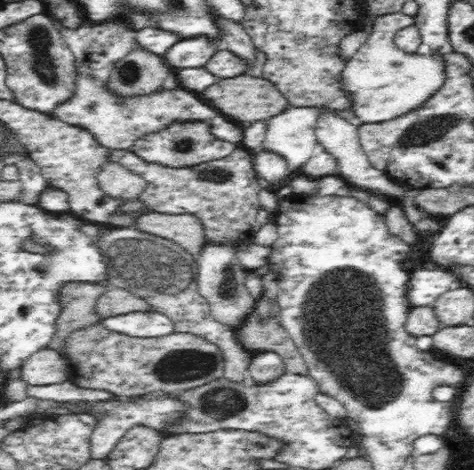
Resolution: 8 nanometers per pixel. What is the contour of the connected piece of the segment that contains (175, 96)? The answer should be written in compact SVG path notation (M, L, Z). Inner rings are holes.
M80 75L75 98L59 108L56 118L88 131L96 142L110 151L128 151L136 146L140 139L163 134L174 126L184 126L188 123L208 124L209 120L219 115L218 112L212 112L212 107L208 104L200 104L201 99L194 96L196 95L191 92L180 90L178 86L175 90L164 90L162 94L152 95L151 98L136 99L130 107L120 107L120 103L116 102L108 91L104 91L104 83Z

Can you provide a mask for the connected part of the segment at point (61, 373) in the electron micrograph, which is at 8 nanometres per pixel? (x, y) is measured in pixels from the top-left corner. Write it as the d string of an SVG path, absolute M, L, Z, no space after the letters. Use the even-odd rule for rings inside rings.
M44 349L26 359L20 367L20 380L27 386L58 384L68 378L67 359L52 349Z

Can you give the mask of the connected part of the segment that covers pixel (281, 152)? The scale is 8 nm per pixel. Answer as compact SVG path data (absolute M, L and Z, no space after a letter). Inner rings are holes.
M288 106L280 114L265 121L266 132L264 132L264 138L260 142L260 147L251 152L262 151L264 153L272 153L272 155L284 159L284 163L288 166L288 170L286 170L288 174L298 172L314 156L314 150L316 150L317 146L315 137L317 122L326 113L343 116L343 110L341 109L333 110L318 106Z

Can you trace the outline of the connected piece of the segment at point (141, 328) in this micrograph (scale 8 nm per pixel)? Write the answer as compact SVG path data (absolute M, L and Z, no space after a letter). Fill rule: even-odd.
M137 312L105 318L102 324L112 332L134 338L158 338L174 333L174 322L168 316L154 312Z

